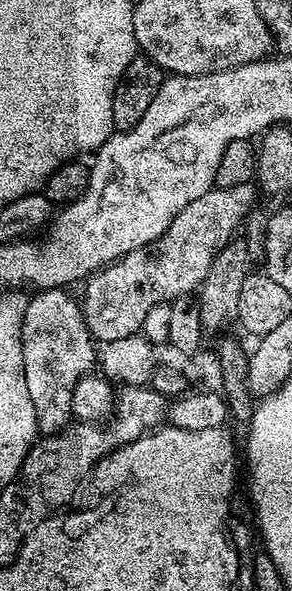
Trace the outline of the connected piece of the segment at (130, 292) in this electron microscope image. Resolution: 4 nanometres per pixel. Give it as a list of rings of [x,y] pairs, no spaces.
[[[233,182],[228,188],[214,186],[203,198],[195,198],[191,206],[179,210],[155,242],[92,273],[84,281],[85,293],[79,296],[79,303],[94,341],[102,346],[140,333],[151,310],[196,293],[216,255],[238,235],[237,227],[248,218],[257,194],[258,189],[249,182]]]

